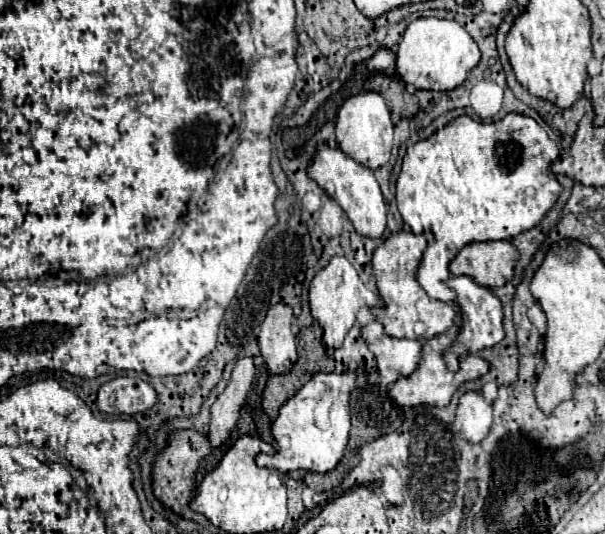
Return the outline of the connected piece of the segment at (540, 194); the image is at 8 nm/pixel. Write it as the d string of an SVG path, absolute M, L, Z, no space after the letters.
M509 113L509 115L505 115L505 119L501 119L501 121L497 121L497 123L477 123L477 121L473 121L471 117L461 115L461 117L457 117L455 121L451 121L449 125L445 125L443 129L435 131L431 137L423 139L423 141L419 141L419 143L415 143L415 145L411 145L411 147L407 149L407 153L405 153L405 157L403 157L401 173L399 173L399 177L397 177L397 207L399 207L399 213L401 213L403 221L405 221L405 225L407 225L413 233L419 235L433 231L435 241L439 241L439 245L443 245L443 247L437 245L439 255L427 263L429 267L423 267L423 271L417 271L417 281L419 281L419 285L425 289L425 293L427 293L429 297L439 299L439 301L449 301L449 303L455 299L455 293L451 293L451 289L447 289L447 283L445 283L447 277L449 277L449 275L447 275L447 263L455 257L455 251L459 251L461 247L465 247L467 243L473 243L473 241L511 239L511 237L523 233L523 231L527 231L527 229L533 229L533 227L545 217L545 213L555 205L555 201L559 199L559 193L561 193L561 185L559 185L555 173L551 171L551 163L553 163L553 159L557 159L557 157L559 157L559 149L557 149L557 145L549 139L547 131L545 131L535 119L525 117L525 115L519 115L519 113Z

